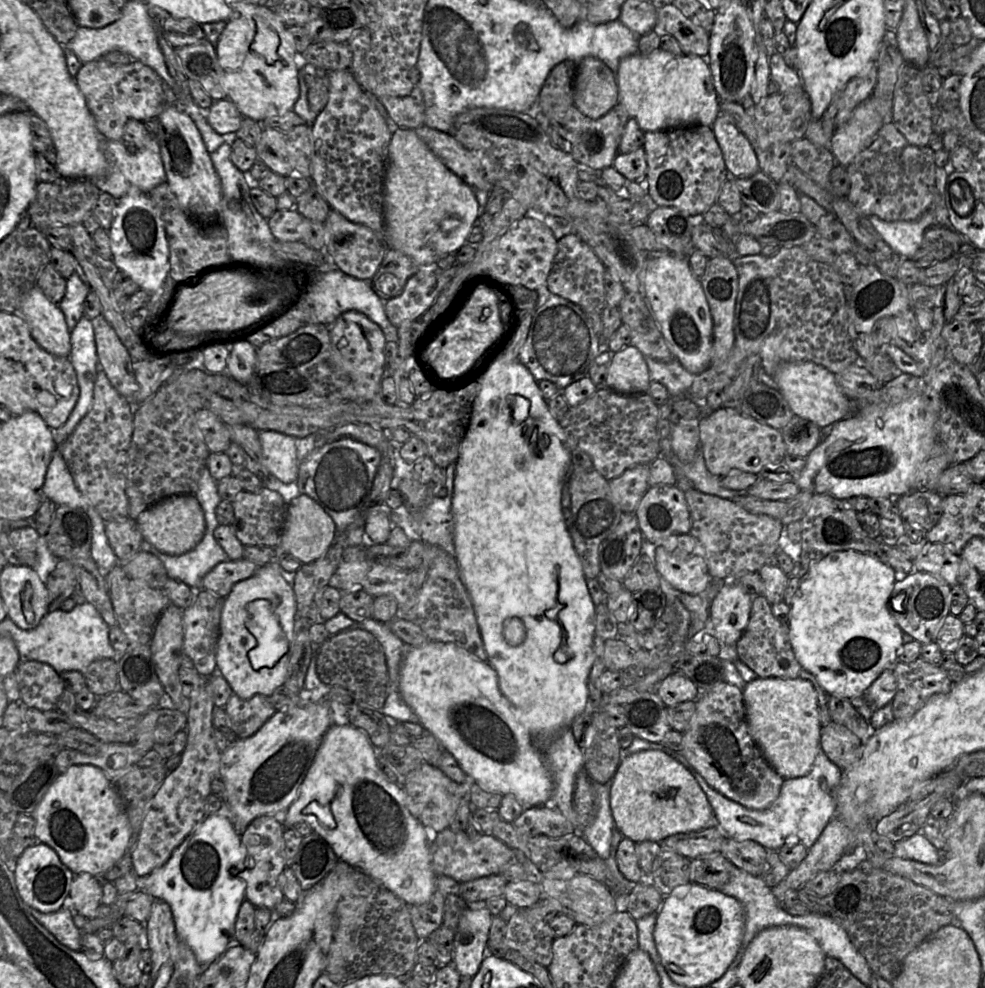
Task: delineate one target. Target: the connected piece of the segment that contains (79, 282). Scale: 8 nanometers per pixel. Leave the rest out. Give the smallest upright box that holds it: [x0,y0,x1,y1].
[59,272,91,332]

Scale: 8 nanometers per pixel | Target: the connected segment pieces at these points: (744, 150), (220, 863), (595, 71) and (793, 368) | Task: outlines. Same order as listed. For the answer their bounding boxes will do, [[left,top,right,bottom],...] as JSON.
[[711,114,760,177],[137,814,246,965],[573,56,619,120],[773,361,850,428]]

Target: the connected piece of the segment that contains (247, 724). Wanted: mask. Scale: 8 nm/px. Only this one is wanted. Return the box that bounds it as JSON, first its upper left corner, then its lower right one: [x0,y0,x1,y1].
[224,694,276,739]

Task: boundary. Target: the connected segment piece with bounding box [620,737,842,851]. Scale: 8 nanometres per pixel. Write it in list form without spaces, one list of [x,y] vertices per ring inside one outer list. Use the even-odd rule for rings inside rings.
[[[634,737],[631,744],[620,752],[620,761],[643,750],[659,750],[680,762],[695,778],[710,803],[716,820],[716,827],[736,841],[754,840],[769,850],[778,851],[785,843],[799,841],[810,848],[837,813],[836,791],[840,785],[842,770],[838,768],[818,746],[817,754],[810,771],[800,777],[784,779],[776,801],[765,810],[748,809],[728,799],[713,789],[678,751],[661,743],[653,743]]]

